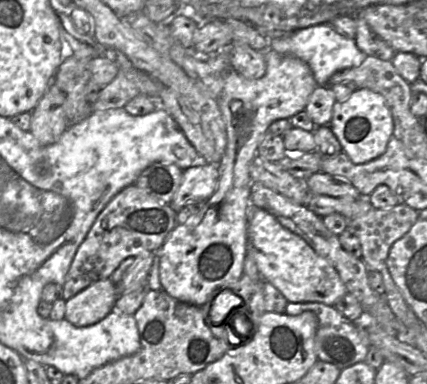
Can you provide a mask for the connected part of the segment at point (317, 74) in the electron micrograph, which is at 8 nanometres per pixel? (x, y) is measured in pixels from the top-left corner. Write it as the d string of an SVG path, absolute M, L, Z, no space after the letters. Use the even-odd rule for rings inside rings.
M326 23L296 30L286 38L267 40L276 52L297 57L306 62L319 86L327 86L329 78L337 71L358 67L367 55L356 45L354 39L344 38Z

